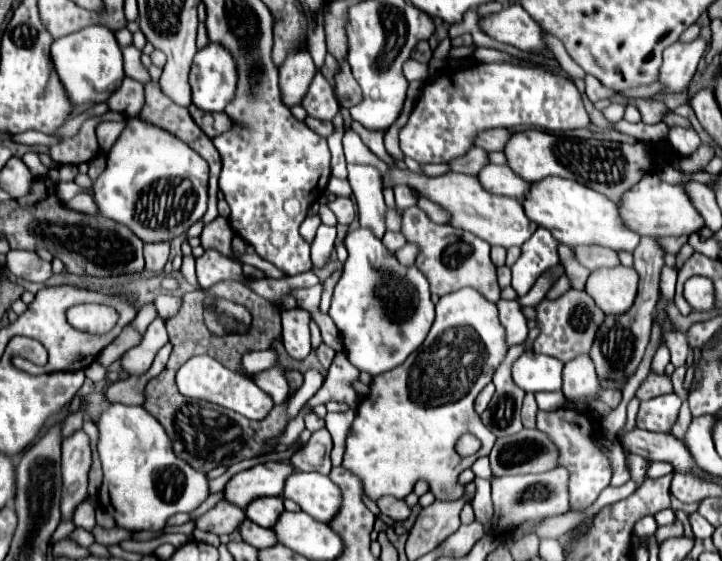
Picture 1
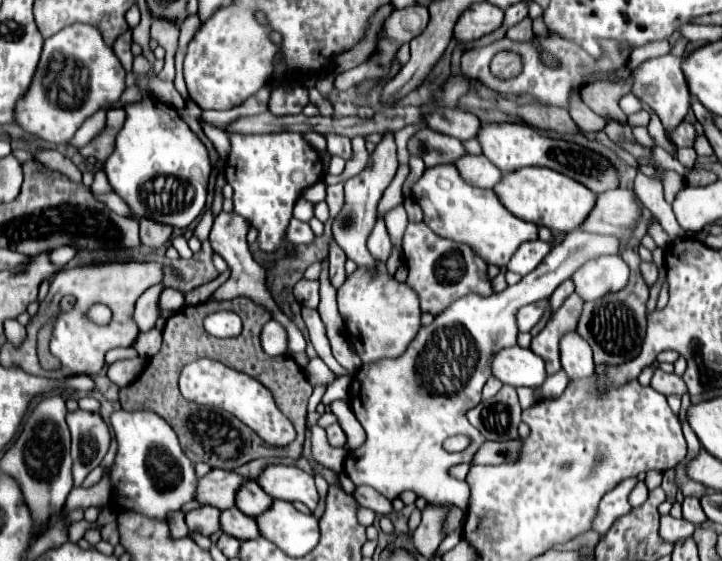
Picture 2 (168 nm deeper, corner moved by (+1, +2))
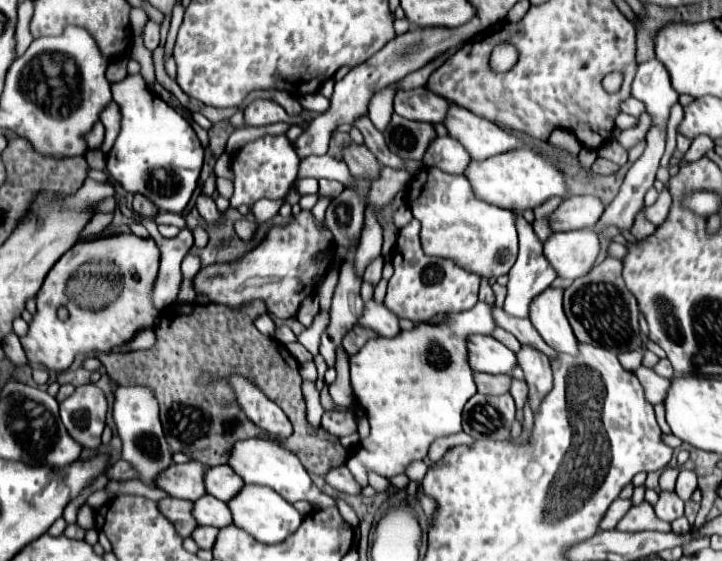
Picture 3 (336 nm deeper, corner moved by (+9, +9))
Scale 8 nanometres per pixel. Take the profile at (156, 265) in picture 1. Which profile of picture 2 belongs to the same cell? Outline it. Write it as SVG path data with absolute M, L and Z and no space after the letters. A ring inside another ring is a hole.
M139 219L139 227L141 227L141 243L151 247L151 249L163 247L171 237L171 227L169 225Z

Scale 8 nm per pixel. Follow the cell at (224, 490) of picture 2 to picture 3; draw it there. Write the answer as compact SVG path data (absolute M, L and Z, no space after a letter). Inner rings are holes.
M191 460L187 464L169 466L169 470L165 470L165 474L157 478L157 482L161 482L161 490L169 492L169 496L195 502L207 494L205 472L207 466L197 460Z

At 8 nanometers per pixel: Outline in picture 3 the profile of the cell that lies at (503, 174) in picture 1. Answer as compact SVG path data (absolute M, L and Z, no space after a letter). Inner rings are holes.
M435 138L423 158L425 166L437 166L447 174L465 174L469 162L469 152L453 138Z

